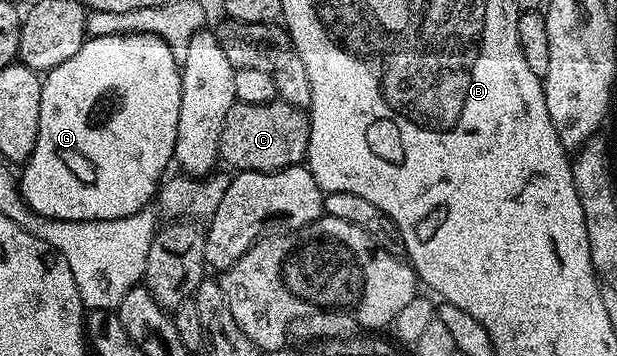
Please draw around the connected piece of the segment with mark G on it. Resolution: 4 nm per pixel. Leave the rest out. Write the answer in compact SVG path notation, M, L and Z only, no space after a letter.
M111 35L110 37L85 38L82 49L70 57L70 61L62 61L53 71L47 72L42 79L42 101L38 109L38 141L34 141L32 155L23 164L18 175L18 190L21 199L28 208L47 219L65 219L66 221L82 221L83 219L121 219L145 210L148 203L153 202L158 188L165 178L168 163L173 162L176 154L176 130L178 129L178 111L182 101L182 81L180 80L181 64L178 55L169 47L165 39L159 35Z

